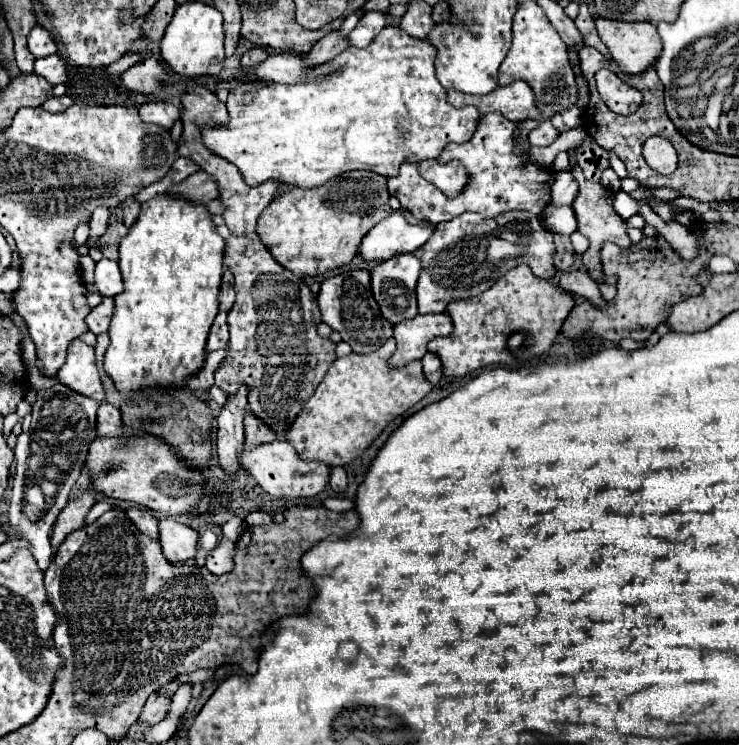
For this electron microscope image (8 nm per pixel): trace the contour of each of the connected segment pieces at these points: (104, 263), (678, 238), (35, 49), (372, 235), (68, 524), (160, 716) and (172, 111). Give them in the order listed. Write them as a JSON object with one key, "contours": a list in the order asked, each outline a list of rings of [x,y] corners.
{"contours":[[[[101,259],[95,267],[95,289],[105,297],[115,297],[123,291],[123,281],[117,261]]],[[[641,203],[639,215],[647,221],[647,225],[655,227],[657,235],[663,237],[684,260],[693,259],[697,255],[697,239],[693,232],[677,221],[663,221],[657,213],[651,211],[649,205]]],[[[35,25],[29,33],[29,49],[35,57],[47,57],[51,53],[57,53],[57,43],[45,27]]],[[[395,211],[389,217],[385,217],[381,223],[377,223],[363,239],[359,253],[365,261],[387,261],[391,257],[403,255],[403,253],[413,253],[419,249],[429,237],[433,235],[433,225],[429,221],[417,221],[413,215],[407,211]]],[[[91,485],[87,489],[79,489],[77,495],[73,499],[69,499],[69,503],[61,511],[61,515],[57,517],[57,523],[53,527],[53,535],[51,535],[53,551],[57,551],[57,547],[63,543],[63,539],[71,531],[83,527],[85,515],[89,513],[89,509],[93,505],[95,505],[95,489]]],[[[153,693],[145,707],[143,707],[143,713],[139,715],[141,721],[149,723],[149,725],[155,725],[155,723],[161,723],[167,713],[169,713],[169,705],[171,705],[171,697],[169,695],[163,695],[163,693]]],[[[149,101],[139,107],[139,117],[145,123],[153,123],[163,129],[171,129],[173,123],[179,119],[179,109],[165,101]]]]}

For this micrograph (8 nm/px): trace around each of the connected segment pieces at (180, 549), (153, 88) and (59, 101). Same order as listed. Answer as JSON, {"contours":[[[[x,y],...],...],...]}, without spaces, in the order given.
{"contours":[[[[161,519],[159,529],[161,529],[161,549],[167,561],[185,563],[195,557],[199,543],[199,533],[195,529],[171,519]]],[[[145,57],[141,63],[137,63],[135,67],[127,69],[121,79],[123,79],[123,85],[129,89],[129,91],[137,91],[137,93],[159,93],[163,89],[163,79],[167,79],[167,71],[165,71],[165,65],[159,63],[157,59],[153,57]]],[[[63,95],[63,97],[51,97],[51,99],[47,99],[45,103],[43,103],[43,107],[47,109],[47,111],[63,111],[63,109],[67,109],[67,107],[71,107],[73,105],[73,101],[71,101],[71,97],[67,97],[67,95]]]]}

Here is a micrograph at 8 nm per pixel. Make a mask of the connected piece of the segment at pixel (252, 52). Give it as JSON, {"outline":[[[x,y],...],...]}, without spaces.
{"outline":[[[253,47],[253,49],[249,49],[249,51],[241,57],[241,67],[255,67],[255,65],[259,65],[261,61],[265,61],[265,57],[267,57],[265,49]]]}

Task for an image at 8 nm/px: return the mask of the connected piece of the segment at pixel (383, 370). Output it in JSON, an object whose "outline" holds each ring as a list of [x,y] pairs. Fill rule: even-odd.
{"outline":[[[389,339],[371,355],[351,353],[333,361],[315,395],[283,437],[297,449],[301,459],[323,461],[331,467],[351,463],[395,417],[403,415],[433,389],[423,375],[421,361],[411,361],[403,369],[391,369],[387,361],[393,353],[395,341]]]}

